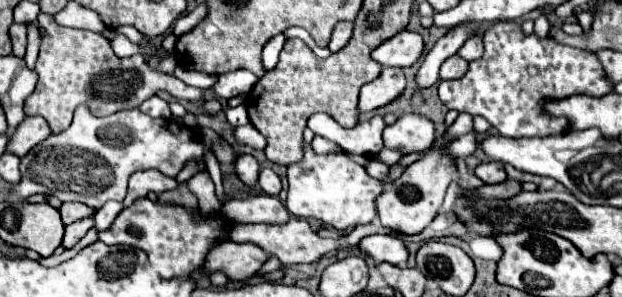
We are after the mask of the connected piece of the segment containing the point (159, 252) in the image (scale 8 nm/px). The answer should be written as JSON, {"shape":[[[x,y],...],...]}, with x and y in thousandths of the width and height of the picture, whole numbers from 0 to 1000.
{"shape":[[[228,667],[215,680],[209,700],[199,700],[180,761],[167,781],[158,781],[158,801],[167,822],[209,822],[215,835],[235,842],[241,889],[260,936],[283,936],[283,929],[302,929],[309,923],[322,889],[328,889],[328,869],[344,815],[357,815],[367,781],[363,734],[357,721],[328,734],[309,734],[296,700],[289,694],[264,694],[257,680],[244,680],[238,667]]]}

